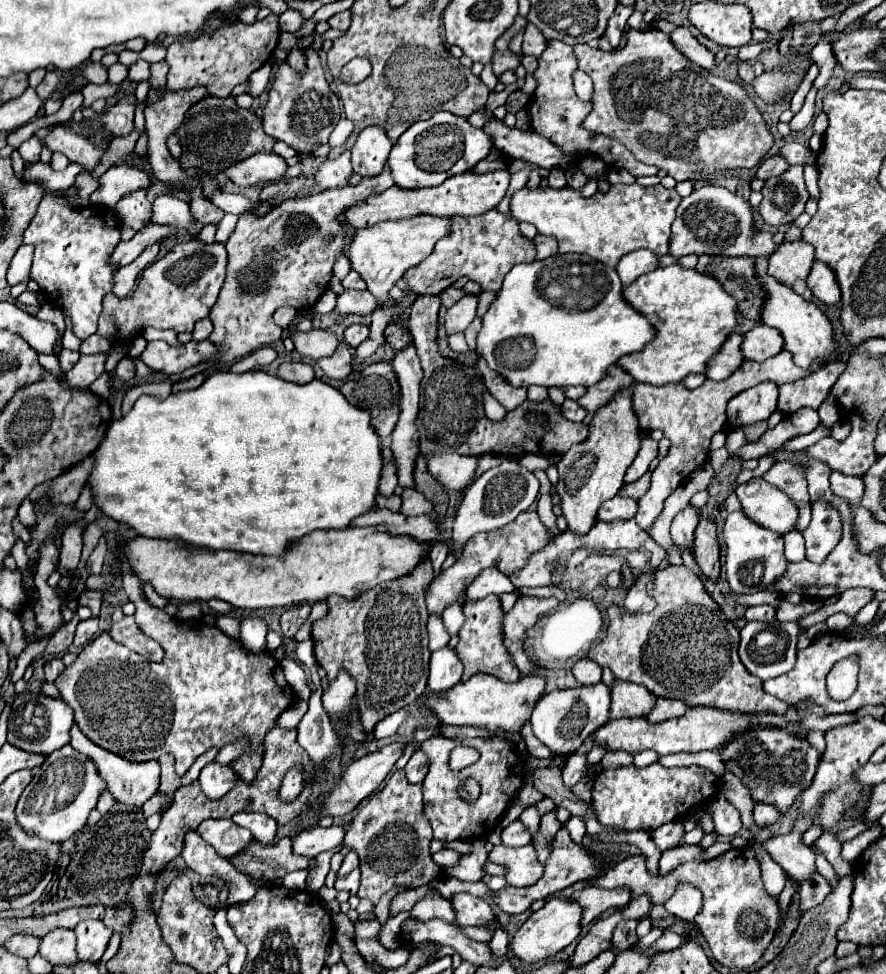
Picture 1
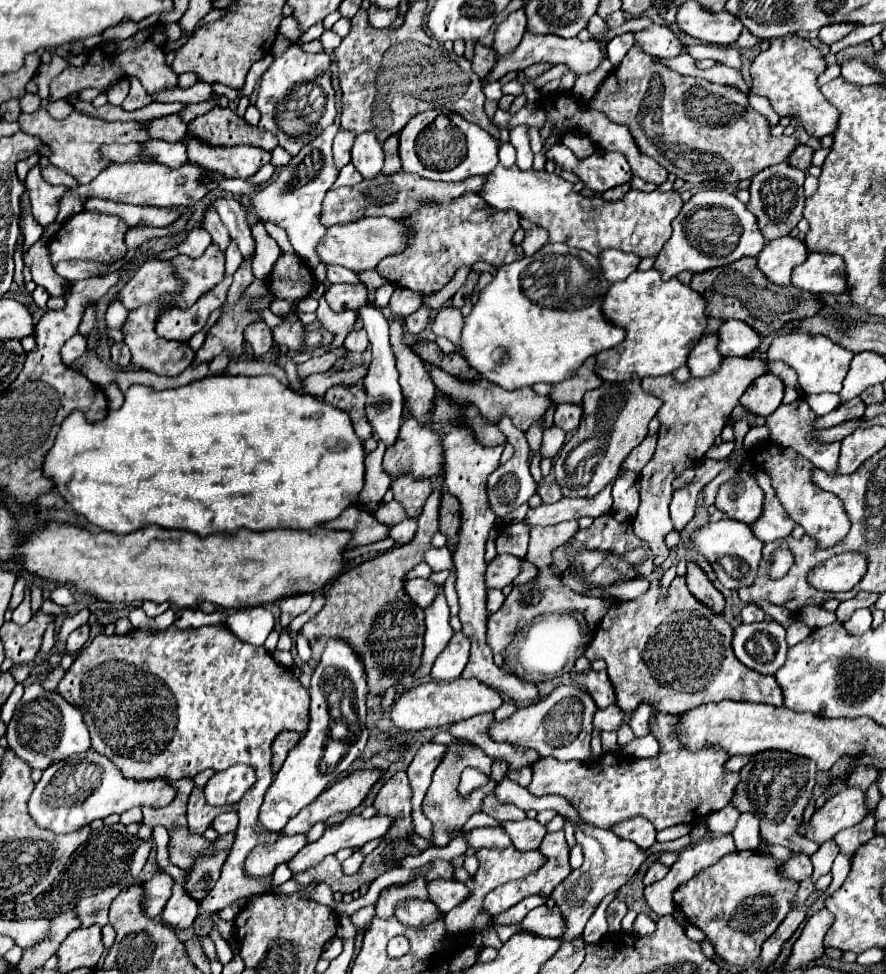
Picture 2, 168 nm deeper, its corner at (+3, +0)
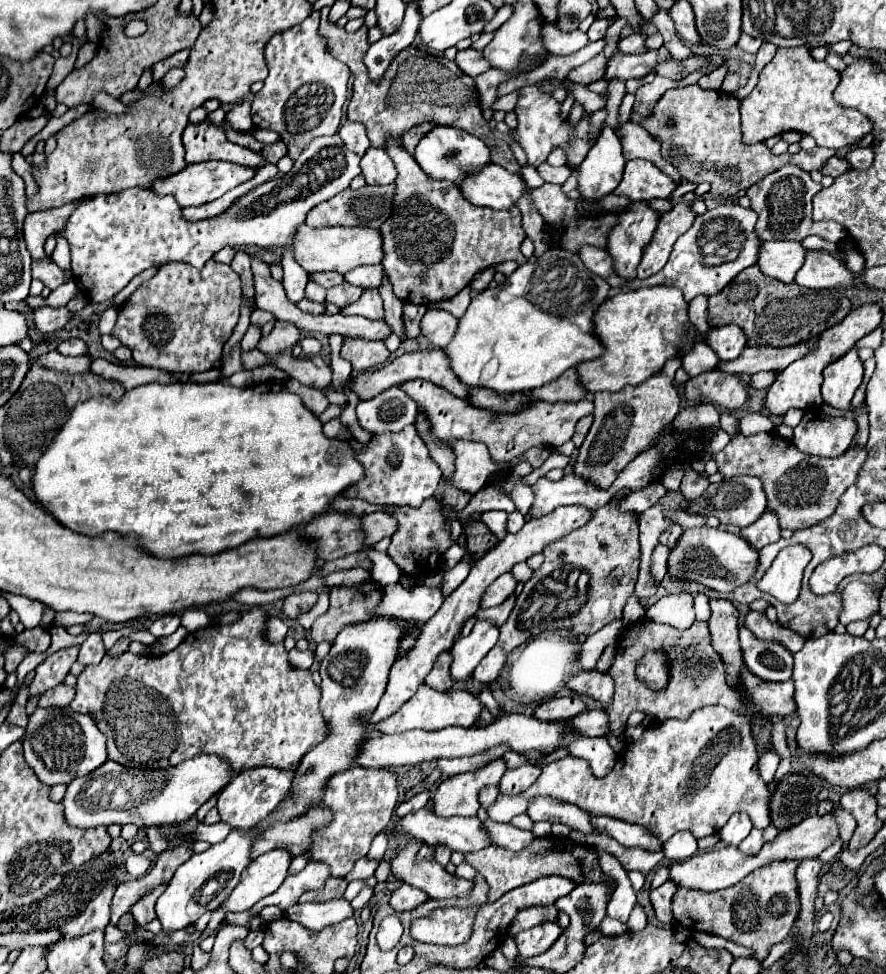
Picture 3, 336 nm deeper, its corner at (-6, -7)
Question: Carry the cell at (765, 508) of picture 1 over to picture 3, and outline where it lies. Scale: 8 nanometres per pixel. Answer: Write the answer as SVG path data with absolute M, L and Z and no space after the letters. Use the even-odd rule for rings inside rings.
M734 476L734 478L728 478L720 484L710 484L708 490L704 492L704 498L698 498L692 504L684 500L682 510L688 514L716 516L722 524L734 524L738 528L746 528L746 526L754 524L766 512L766 494L764 494L760 478L756 478L756 476Z

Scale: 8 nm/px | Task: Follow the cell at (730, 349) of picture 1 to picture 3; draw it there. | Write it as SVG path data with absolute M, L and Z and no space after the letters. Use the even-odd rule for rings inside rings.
M698 342L684 358L682 358L682 368L690 374L690 376L698 376L702 372L710 372L718 366L720 358L718 354L706 344L706 342Z

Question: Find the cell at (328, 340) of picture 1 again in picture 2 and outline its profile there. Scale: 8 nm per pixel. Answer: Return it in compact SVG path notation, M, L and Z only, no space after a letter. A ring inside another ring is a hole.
M283 321L281 325L273 327L271 333L273 333L273 341L277 345L285 345L291 351L301 351L303 339L307 335L307 331L303 329L303 323L299 323L299 321Z

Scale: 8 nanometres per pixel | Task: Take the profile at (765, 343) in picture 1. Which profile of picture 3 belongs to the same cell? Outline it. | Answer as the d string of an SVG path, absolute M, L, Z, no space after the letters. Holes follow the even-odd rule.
M734 324L732 326L712 328L708 332L708 336L706 336L706 342L716 350L718 358L722 362L738 358L748 346L744 330L740 330L740 326L734 326Z

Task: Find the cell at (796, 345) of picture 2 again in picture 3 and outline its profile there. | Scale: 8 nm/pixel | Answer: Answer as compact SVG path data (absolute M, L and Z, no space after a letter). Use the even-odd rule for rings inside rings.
M858 348L848 350L842 358L830 362L824 368L822 398L826 404L838 410L846 410L858 386L862 384L864 366L858 358Z

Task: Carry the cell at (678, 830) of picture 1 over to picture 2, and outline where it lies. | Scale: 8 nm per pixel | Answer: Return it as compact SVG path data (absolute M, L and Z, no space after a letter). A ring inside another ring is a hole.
M635 817L635 819L623 819L623 823L611 827L611 831L615 831L615 835L619 835L621 839L633 841L637 847L649 849L655 843L655 827L643 819L643 817Z

